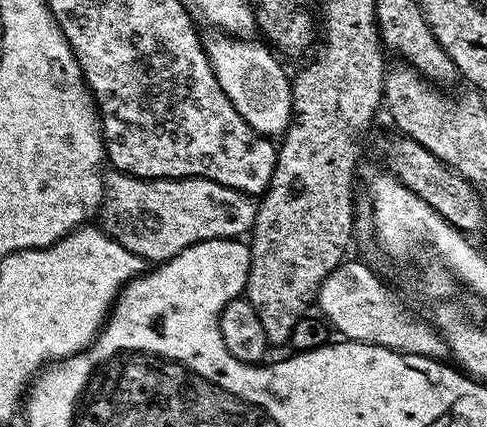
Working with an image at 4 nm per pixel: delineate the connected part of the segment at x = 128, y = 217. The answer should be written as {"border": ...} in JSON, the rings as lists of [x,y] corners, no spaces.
{"border":[[[112,171],[104,179],[98,225],[146,263],[159,263],[203,241],[243,238],[256,221],[257,208],[257,202],[249,194],[205,177],[149,179]]]}

